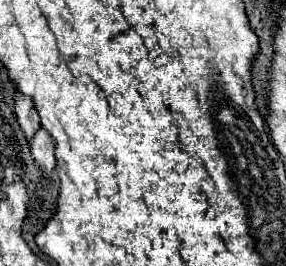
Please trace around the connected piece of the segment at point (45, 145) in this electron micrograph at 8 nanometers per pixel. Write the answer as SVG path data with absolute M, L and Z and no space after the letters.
M41 128L31 140L31 156L43 176L51 176L51 172L57 164L53 150L55 150L55 140L51 138L51 134L47 130Z

